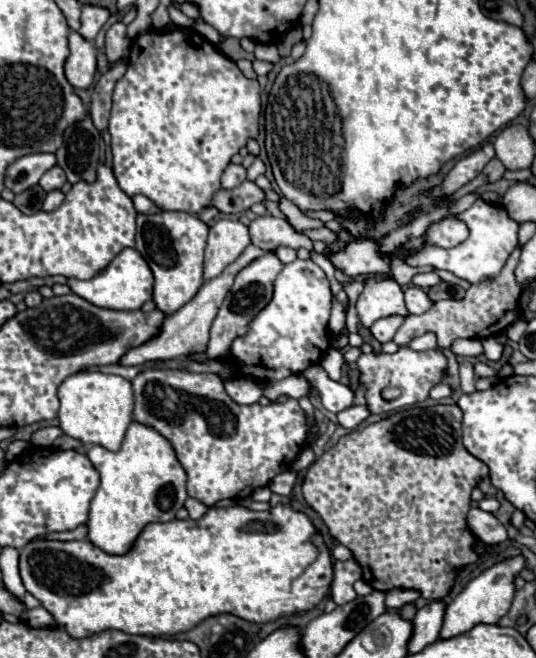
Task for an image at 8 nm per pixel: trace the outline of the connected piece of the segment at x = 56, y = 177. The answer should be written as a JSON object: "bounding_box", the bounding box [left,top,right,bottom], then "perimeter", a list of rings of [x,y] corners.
{"bounding_box":[39,166,67,192],"perimeter":[[[53,166],[51,170],[47,170],[47,172],[41,176],[41,180],[39,180],[39,184],[41,184],[41,188],[43,188],[45,192],[57,190],[57,188],[61,188],[65,182],[67,182],[65,172],[63,172],[59,166]]]}

